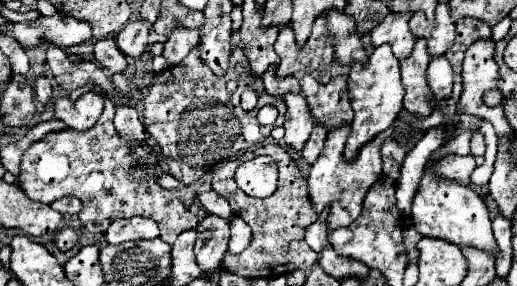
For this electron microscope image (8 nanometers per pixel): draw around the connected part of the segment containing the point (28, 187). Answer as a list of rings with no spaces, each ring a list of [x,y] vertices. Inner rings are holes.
[[[104,95],[104,113],[100,115],[100,119],[96,121],[96,125],[88,131],[60,131],[60,133],[48,133],[44,139],[36,141],[30,145],[30,149],[24,151],[22,155],[22,165],[20,165],[20,175],[18,175],[18,185],[20,189],[32,199],[32,201],[40,201],[40,203],[54,203],[66,195],[74,195],[84,203],[84,211],[80,213],[80,221],[85,229],[94,234],[104,233],[108,229],[108,225],[116,219],[122,217],[134,217],[134,215],[142,215],[142,217],[150,217],[158,223],[160,227],[160,239],[164,239],[166,243],[174,243],[176,237],[186,231],[186,229],[196,229],[198,227],[198,217],[194,213],[190,213],[182,201],[168,189],[162,189],[150,175],[148,175],[148,167],[156,167],[158,159],[156,159],[156,151],[152,147],[142,147],[138,143],[134,145],[124,145],[124,141],[120,139],[120,135],[114,129],[112,123],[114,117],[114,105],[112,101]],[[140,161],[142,165],[136,169],[132,167],[132,163]]]

